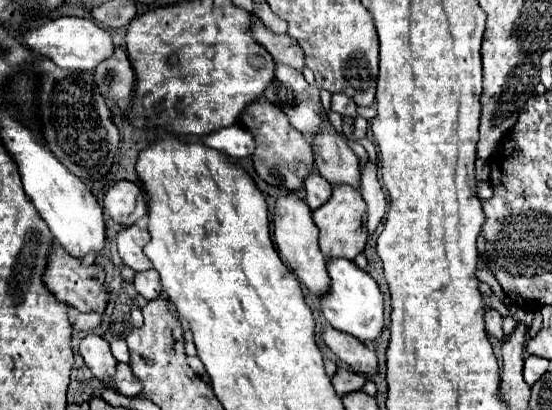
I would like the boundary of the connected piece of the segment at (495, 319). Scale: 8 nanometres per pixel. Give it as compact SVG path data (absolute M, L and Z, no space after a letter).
M487 309L485 313L485 329L489 335L503 339L503 317L495 309Z

